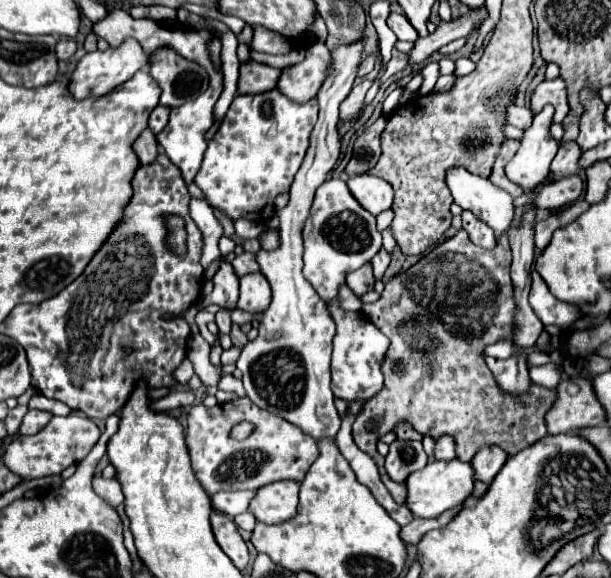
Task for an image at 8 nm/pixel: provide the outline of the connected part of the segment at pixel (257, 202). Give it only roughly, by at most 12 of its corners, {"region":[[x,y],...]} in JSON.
{"region":[[236,95],[196,185],[266,223],[288,193],[318,99]]}

